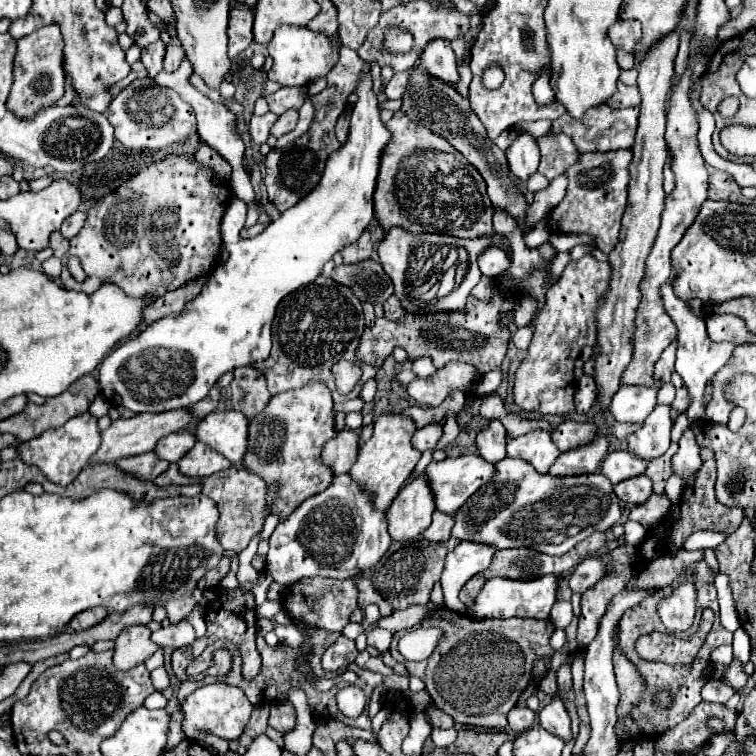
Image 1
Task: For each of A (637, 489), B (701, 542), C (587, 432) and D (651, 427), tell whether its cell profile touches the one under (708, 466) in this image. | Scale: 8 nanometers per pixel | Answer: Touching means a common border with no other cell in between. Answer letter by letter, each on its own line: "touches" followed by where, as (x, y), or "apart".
A: apart
B: touches (704, 530)
C: apart
D: apart

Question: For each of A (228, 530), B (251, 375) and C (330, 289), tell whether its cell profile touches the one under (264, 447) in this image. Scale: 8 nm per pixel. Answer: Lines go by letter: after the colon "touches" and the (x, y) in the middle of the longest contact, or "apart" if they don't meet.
A: touches (255, 473)
B: touches (263, 409)
C: touches (301, 386)

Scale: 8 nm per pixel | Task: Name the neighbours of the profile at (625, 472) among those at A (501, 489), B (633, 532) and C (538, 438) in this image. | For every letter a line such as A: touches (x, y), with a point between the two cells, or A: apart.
A: touches (606, 477)
B: apart
C: apart

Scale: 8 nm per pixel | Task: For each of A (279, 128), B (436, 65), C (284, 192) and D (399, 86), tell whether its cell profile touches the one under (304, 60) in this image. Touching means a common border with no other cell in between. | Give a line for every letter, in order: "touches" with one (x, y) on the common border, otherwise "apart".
A: apart
B: apart
C: touches (336, 61)
D: apart

